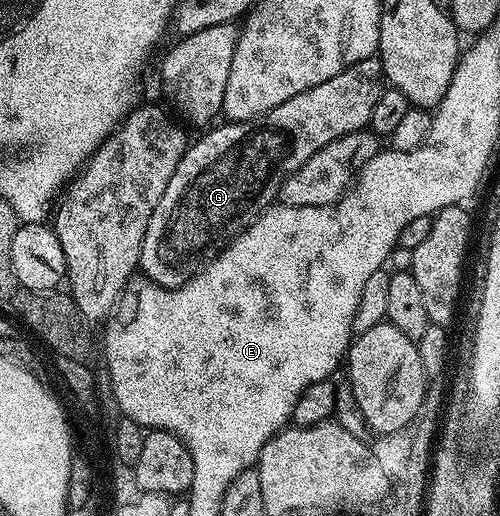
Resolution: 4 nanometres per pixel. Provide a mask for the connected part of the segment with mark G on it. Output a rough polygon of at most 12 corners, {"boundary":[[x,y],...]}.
{"boundary":[[380,58],[186,146],[139,264],[184,285],[285,178],[366,130]]}

